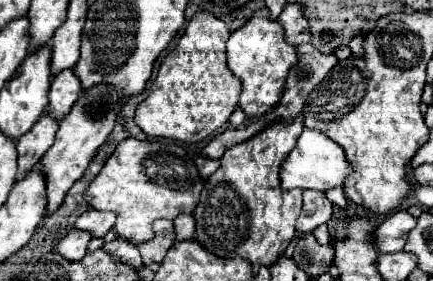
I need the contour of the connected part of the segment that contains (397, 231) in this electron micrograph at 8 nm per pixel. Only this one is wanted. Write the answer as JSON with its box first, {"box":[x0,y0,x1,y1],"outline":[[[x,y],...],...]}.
{"box":[375,209,417,253],"outline":[[[397,209],[389,213],[375,231],[375,239],[379,239],[379,251],[381,253],[401,251],[407,243],[409,231],[415,229],[415,225],[417,225],[417,219],[405,209]]]}

